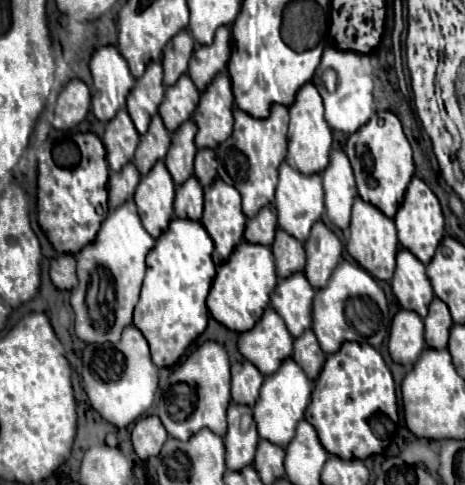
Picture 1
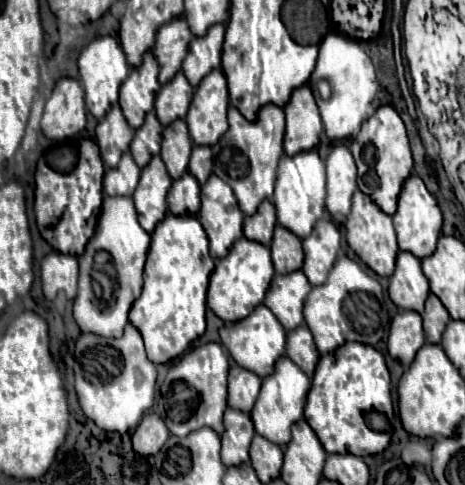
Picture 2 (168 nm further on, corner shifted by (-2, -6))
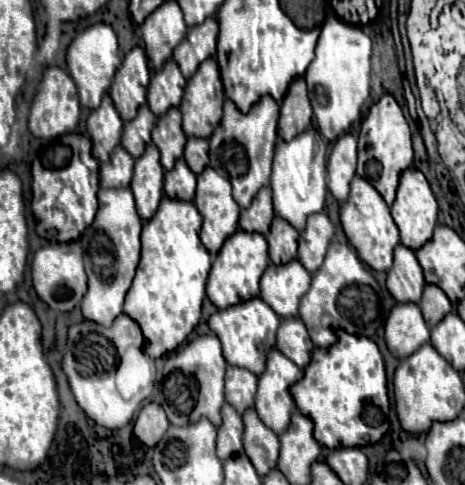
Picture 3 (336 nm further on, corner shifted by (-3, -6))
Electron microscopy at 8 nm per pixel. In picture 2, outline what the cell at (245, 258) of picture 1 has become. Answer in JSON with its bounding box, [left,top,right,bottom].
[207,238,273,322]

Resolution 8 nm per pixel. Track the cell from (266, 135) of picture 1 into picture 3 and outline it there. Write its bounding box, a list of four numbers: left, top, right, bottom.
[208,96,278,208]

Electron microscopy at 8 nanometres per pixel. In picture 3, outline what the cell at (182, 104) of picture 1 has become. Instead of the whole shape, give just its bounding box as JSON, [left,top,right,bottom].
[146,60,186,116]

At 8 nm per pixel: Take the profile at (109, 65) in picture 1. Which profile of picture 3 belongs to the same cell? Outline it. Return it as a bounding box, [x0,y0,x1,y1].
[66,24,120,110]

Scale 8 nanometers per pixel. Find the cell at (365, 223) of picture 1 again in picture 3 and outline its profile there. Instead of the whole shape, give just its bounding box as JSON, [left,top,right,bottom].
[340,178,400,270]

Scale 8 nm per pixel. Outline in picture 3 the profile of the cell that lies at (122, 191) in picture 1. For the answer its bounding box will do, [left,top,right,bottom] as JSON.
[100,146,134,188]

